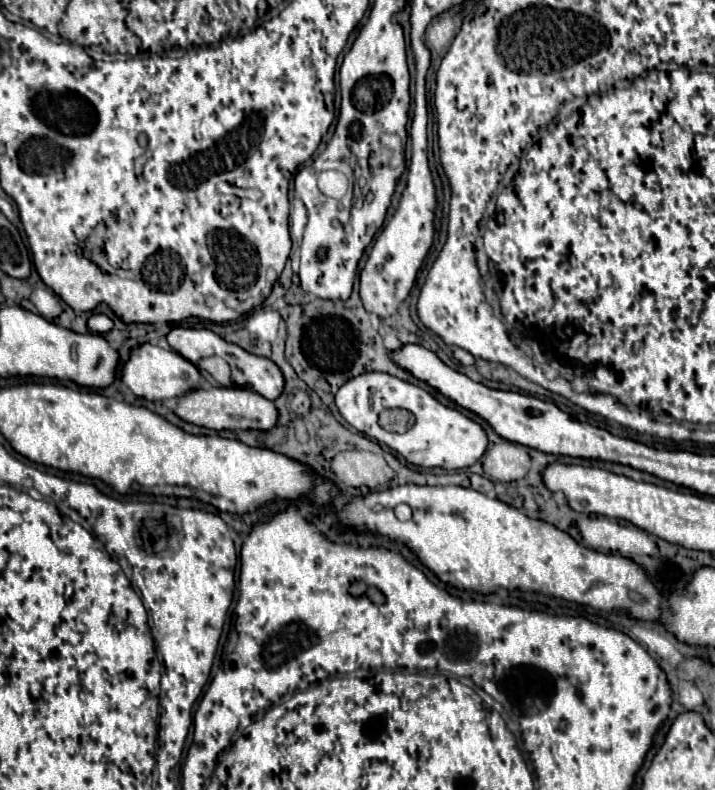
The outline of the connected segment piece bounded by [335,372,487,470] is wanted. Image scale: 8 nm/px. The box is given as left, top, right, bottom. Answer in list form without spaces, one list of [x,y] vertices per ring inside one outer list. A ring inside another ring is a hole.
[[[365,372],[361,376],[347,380],[335,394],[335,406],[339,414],[345,418],[345,422],[351,424],[357,432],[365,434],[371,440],[377,440],[379,444],[385,444],[389,450],[401,454],[413,466],[461,470],[473,466],[487,448],[485,430],[477,422],[469,420],[459,410],[451,410],[439,404],[427,390],[403,382],[391,374]],[[385,408],[409,410],[415,416],[413,428],[409,428],[405,434],[385,432],[377,424],[377,416]]]

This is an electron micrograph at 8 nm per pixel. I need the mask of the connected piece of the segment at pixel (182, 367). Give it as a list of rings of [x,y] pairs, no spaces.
[[[149,342],[133,346],[129,350],[129,358],[127,358],[127,362],[123,364],[123,370],[121,370],[121,382],[135,396],[145,398],[145,400],[179,398],[185,392],[197,388],[199,380],[201,380],[201,374],[199,374],[199,370],[189,360],[183,360],[183,356],[179,356],[173,350],[165,350],[165,348],[153,346]]]

